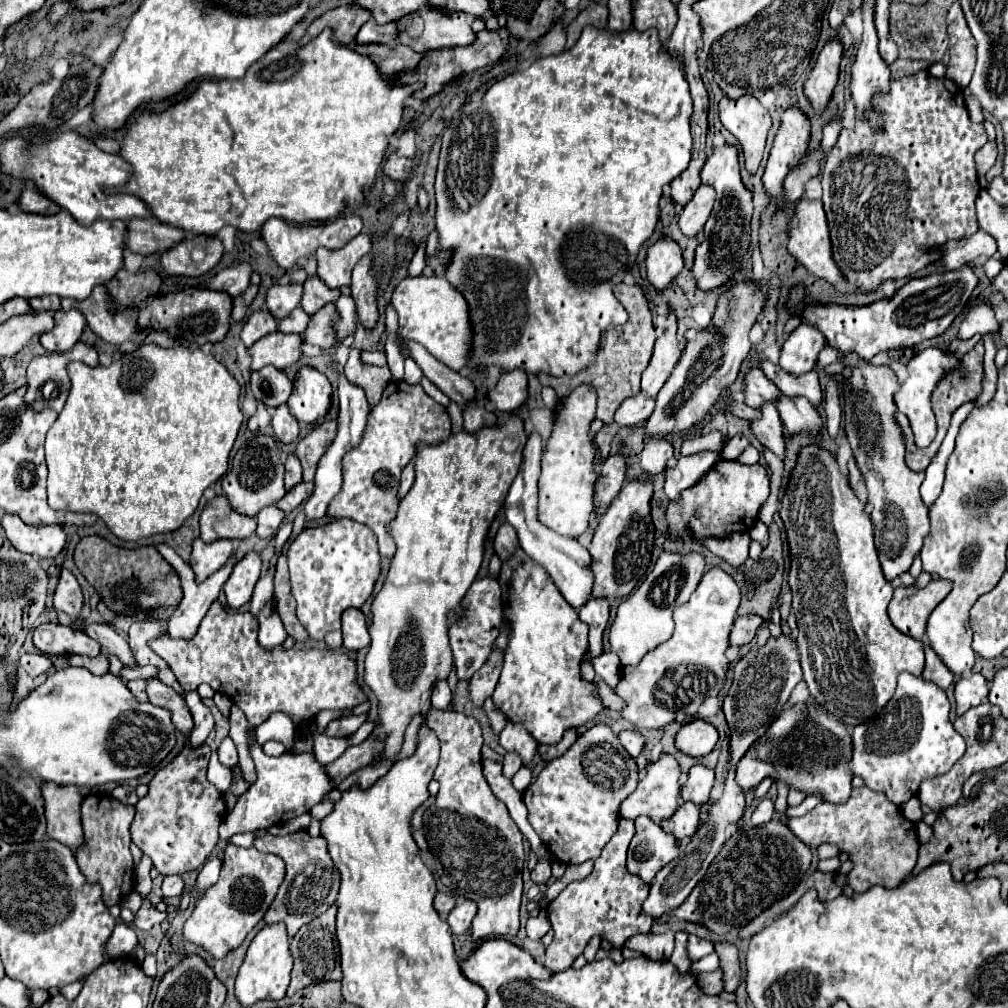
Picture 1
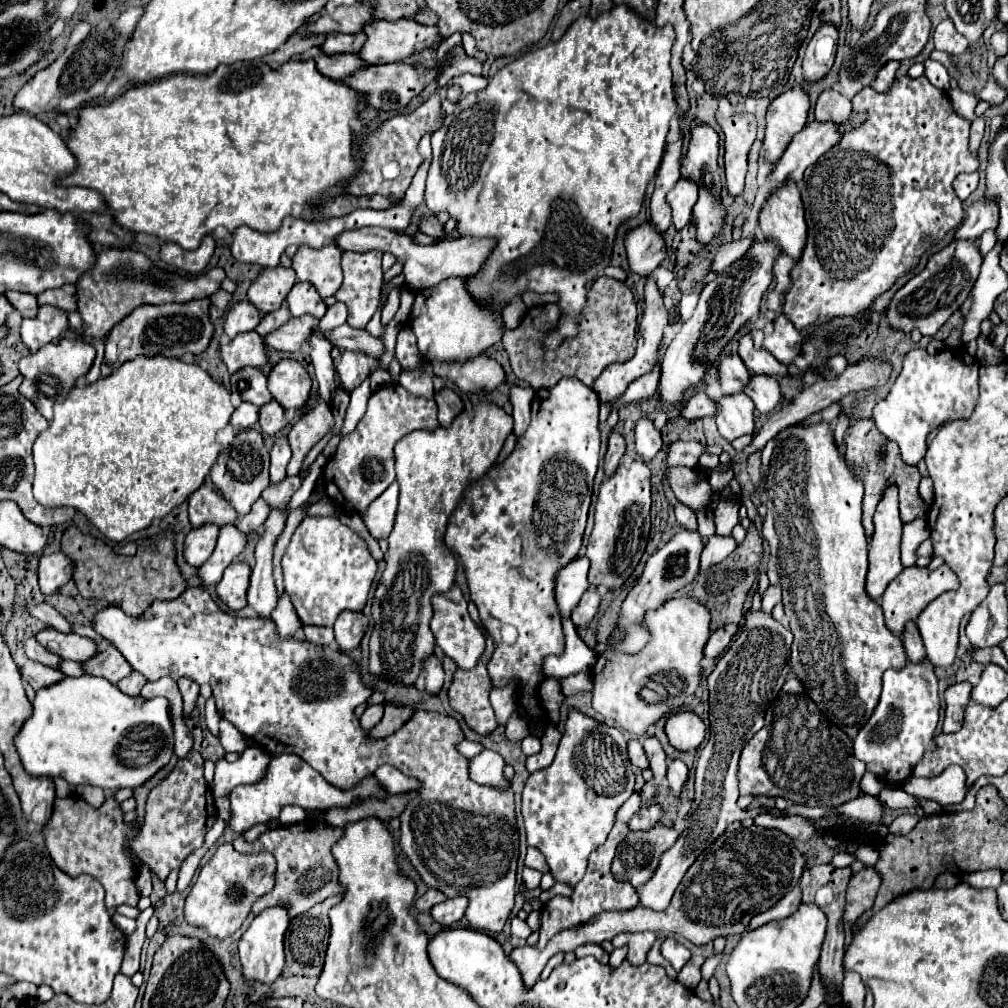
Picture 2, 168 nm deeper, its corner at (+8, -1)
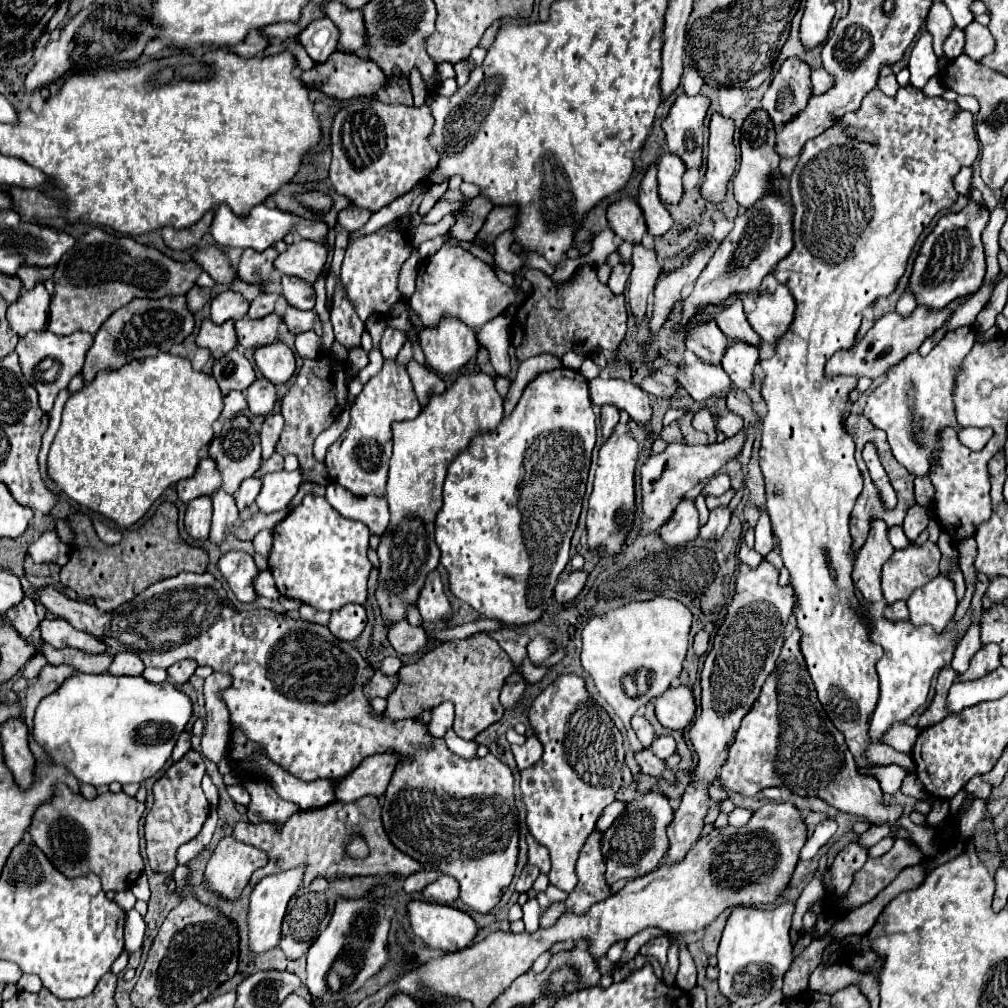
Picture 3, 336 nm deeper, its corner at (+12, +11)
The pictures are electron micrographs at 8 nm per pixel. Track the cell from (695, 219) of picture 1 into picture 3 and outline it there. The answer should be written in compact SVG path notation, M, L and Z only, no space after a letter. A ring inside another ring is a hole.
M662 154L656 164L660 200L664 204L678 204L682 198L682 176L686 172L684 162L674 154Z

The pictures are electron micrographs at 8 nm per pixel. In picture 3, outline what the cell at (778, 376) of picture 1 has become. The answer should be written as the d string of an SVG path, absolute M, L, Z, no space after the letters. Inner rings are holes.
M736 300L732 306L728 306L726 310L722 310L720 314L716 314L716 324L728 336L730 342L732 340L744 340L744 342L754 344L754 346L760 344L760 336L748 324L740 300Z

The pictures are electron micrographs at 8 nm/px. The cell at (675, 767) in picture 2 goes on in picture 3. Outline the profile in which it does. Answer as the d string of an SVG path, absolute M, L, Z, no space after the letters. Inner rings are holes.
M660 736L654 740L654 744L650 746L650 750L660 758L666 760L668 756L672 756L676 752L676 742L672 736Z

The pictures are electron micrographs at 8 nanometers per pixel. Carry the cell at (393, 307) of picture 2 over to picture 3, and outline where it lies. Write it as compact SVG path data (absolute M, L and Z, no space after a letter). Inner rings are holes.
M447 232L444 236L437 236L432 240L428 240L422 243L416 248L417 252L422 255L423 259L428 258L429 256L434 255L440 247L443 245L445 239L449 238L450 234Z

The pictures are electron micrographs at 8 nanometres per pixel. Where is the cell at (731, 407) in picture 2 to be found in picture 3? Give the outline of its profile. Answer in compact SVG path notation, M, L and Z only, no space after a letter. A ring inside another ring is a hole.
M696 362L694 366L686 364L676 380L700 404L720 398L722 394L728 394L732 390L732 382L720 366L708 366L702 362Z

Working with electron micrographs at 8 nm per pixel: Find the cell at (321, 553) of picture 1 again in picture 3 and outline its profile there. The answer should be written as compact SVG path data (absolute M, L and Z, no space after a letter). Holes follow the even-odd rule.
M306 494L302 504L274 528L270 572L278 592L326 612L350 602L364 604L366 582L372 568L368 560L368 538L370 530L366 524L348 520L336 512L324 496Z

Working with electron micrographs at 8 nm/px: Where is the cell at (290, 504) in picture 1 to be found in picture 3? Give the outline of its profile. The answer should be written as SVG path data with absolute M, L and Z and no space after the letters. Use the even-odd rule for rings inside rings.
M274 454L272 458L264 460L262 462L262 468L256 472L258 478L262 478L264 474L270 474L270 472L278 472L278 470L284 470L284 458L280 454Z

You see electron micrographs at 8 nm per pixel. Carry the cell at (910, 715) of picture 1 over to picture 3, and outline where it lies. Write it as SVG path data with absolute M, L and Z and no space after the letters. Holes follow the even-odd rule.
M874 618L872 628L872 640L884 648L884 656L876 664L880 676L880 698L868 722L868 736L872 744L880 744L882 736L892 728L892 724L904 724L920 706L926 704L932 676L952 660L956 634L936 634L930 626L918 628L910 622L888 622L884 618Z

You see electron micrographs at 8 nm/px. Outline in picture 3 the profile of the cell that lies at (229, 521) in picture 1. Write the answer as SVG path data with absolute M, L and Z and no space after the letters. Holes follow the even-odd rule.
M204 458L198 464L198 470L192 478L178 482L178 496L184 504L190 504L194 498L212 496L216 490L220 490L220 486L222 486L222 480L214 460Z

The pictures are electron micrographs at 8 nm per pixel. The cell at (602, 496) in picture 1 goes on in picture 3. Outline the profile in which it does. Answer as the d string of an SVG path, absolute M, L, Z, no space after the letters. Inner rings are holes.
M604 406L602 408L602 436L612 434L616 424L618 424L618 408L616 406Z

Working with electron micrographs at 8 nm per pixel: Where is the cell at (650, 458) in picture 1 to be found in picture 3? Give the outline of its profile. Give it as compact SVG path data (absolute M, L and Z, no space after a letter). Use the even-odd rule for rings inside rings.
M598 376L590 382L590 396L596 406L614 404L616 408L626 410L630 418L640 426L648 424L652 418L652 406L648 402L646 392L630 382L606 380Z

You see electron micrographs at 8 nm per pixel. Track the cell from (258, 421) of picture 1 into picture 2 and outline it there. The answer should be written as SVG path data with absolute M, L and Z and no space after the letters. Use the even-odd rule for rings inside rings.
M242 402L234 414L230 416L230 424L238 430L246 430L246 428L252 428L256 424L256 412L258 408L254 404L248 404L248 402Z

